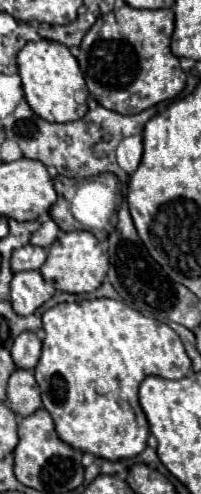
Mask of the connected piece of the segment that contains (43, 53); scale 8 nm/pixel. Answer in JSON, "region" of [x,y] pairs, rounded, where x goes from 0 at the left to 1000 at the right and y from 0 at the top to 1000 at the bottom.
{"region":[[[239,79],[149,83],[100,99],[80,128],[90,128],[90,152],[109,160],[119,196],[189,237],[279,249],[338,249],[423,235],[438,225],[438,188],[418,152],[388,136],[378,115],[338,103],[328,91]]]}

